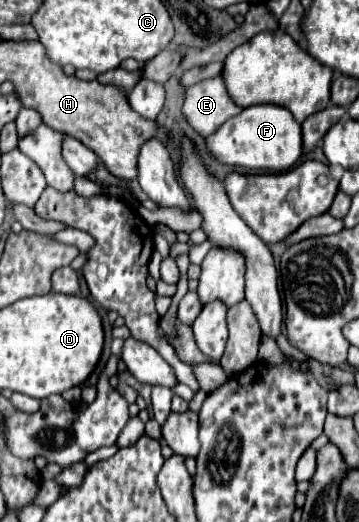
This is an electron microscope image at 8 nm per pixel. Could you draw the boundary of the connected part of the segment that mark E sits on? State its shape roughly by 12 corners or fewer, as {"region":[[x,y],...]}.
{"region":[[222,77],[186,89],[182,113],[202,137],[238,115]]}

